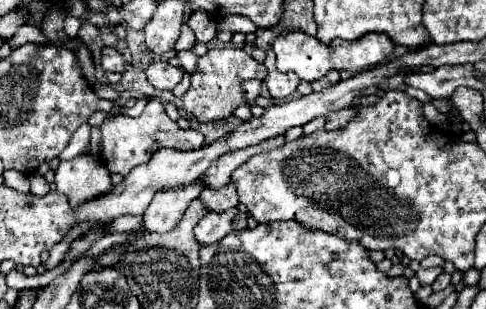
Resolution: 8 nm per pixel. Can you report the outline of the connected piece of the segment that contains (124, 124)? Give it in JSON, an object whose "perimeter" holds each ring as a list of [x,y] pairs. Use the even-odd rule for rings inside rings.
{"perimeter":[[[150,99],[140,117],[134,119],[126,115],[106,117],[106,121],[100,127],[100,133],[102,133],[102,145],[100,145],[102,163],[110,173],[120,173],[120,175],[128,175],[136,165],[148,163],[152,155],[162,147],[178,151],[194,151],[204,147],[204,135],[194,129],[180,129],[178,123],[174,123],[166,115],[164,105],[158,99]]]}

